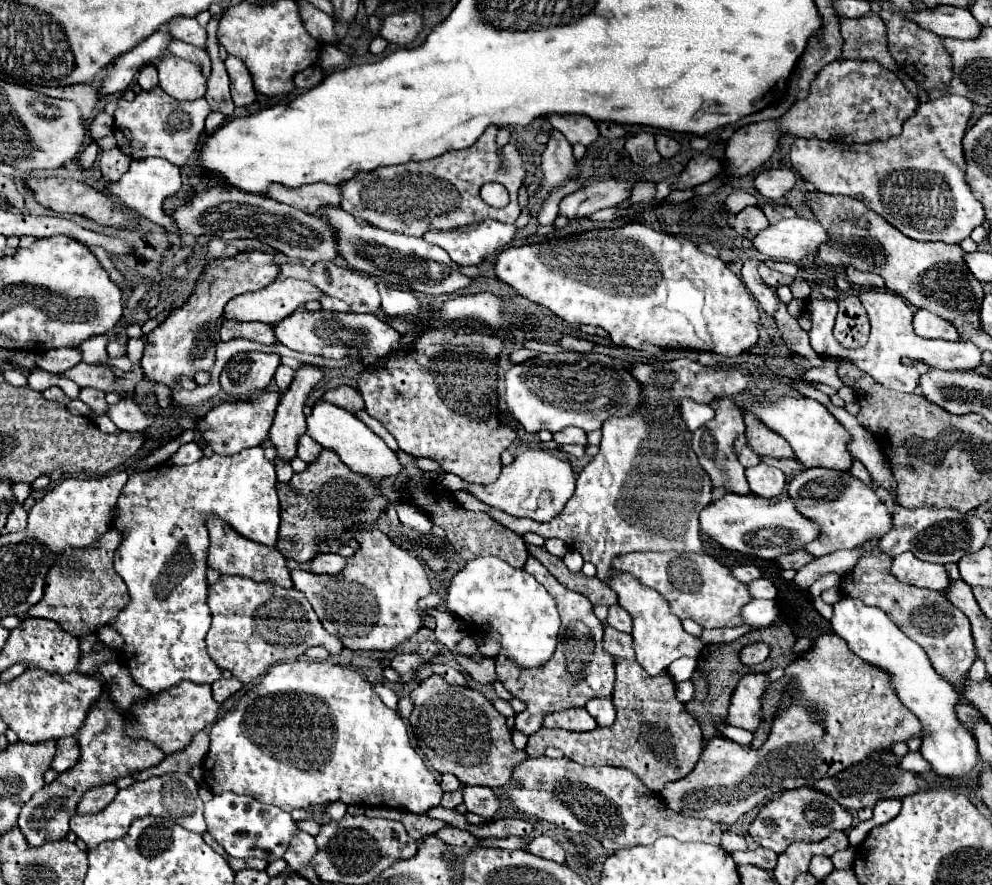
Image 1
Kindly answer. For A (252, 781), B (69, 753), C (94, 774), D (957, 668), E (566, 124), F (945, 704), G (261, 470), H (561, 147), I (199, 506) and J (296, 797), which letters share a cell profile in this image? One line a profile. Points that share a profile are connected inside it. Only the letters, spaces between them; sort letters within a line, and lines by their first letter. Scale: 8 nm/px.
A J
B
C
D
E
F
G I
H

